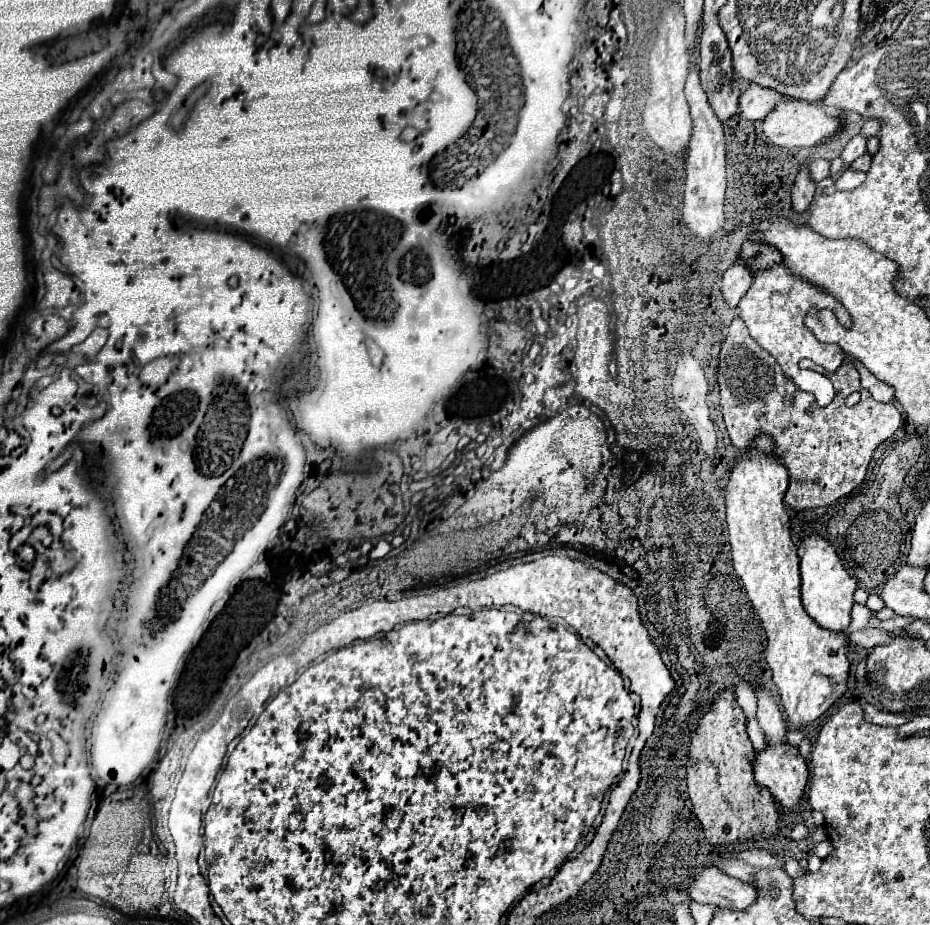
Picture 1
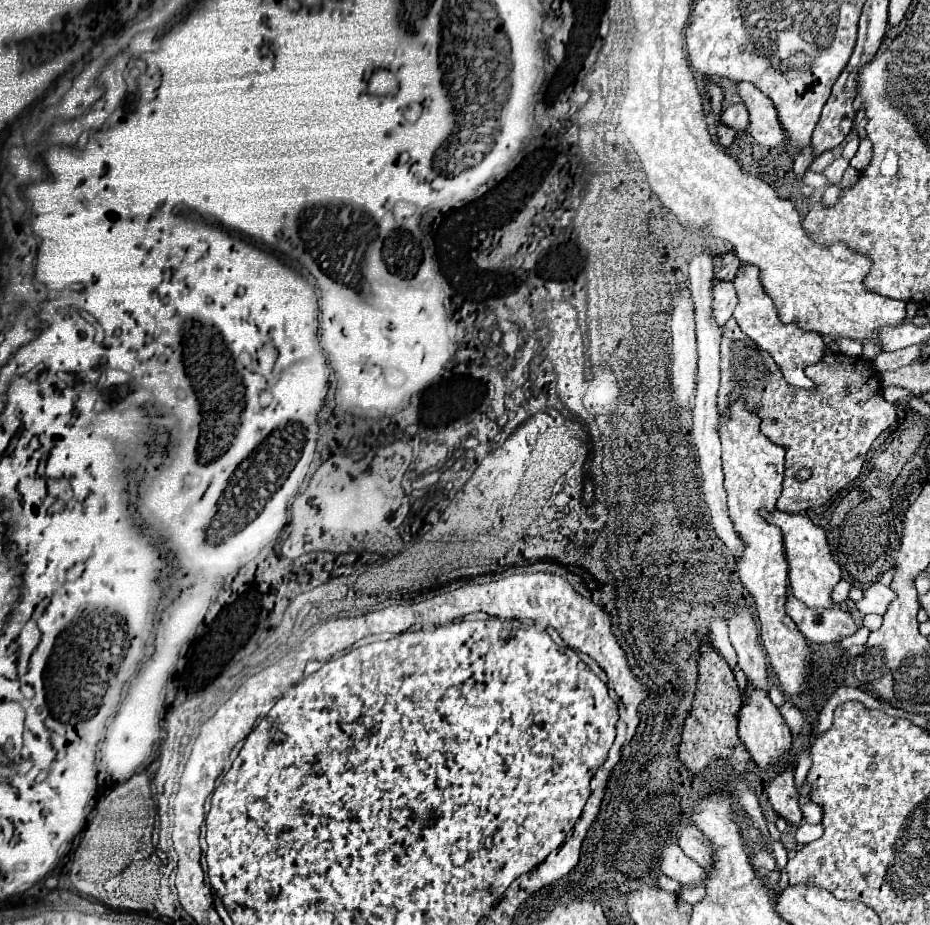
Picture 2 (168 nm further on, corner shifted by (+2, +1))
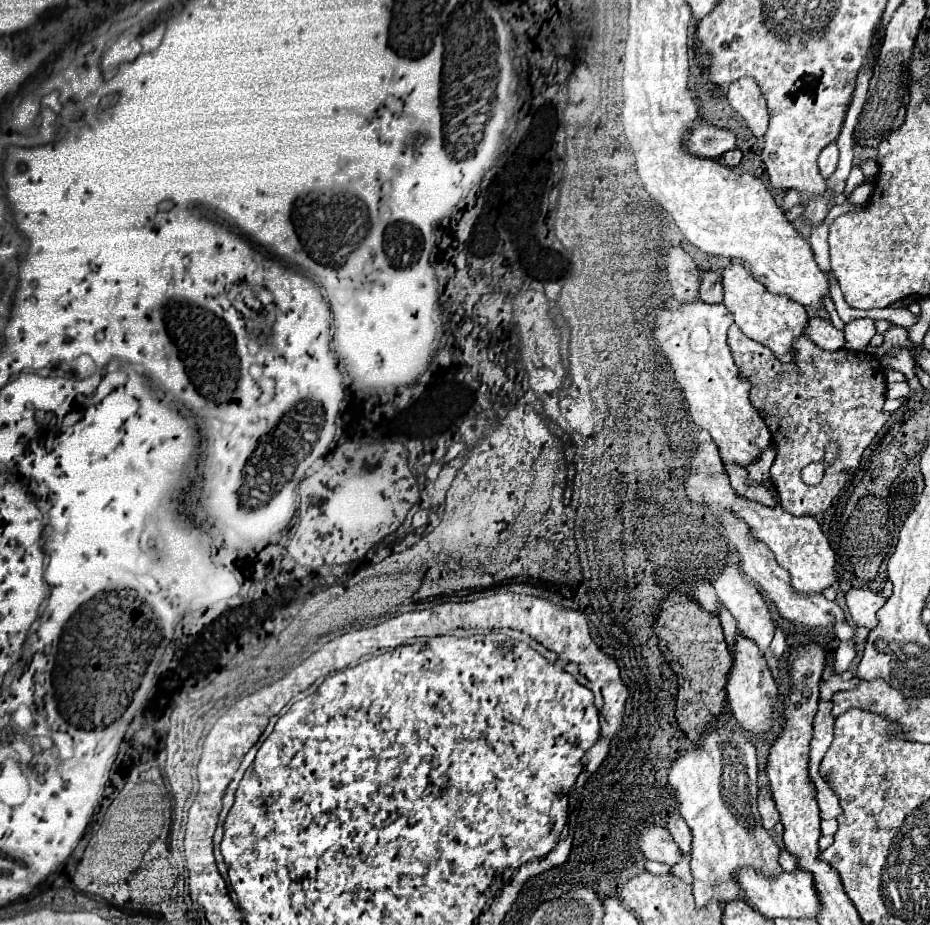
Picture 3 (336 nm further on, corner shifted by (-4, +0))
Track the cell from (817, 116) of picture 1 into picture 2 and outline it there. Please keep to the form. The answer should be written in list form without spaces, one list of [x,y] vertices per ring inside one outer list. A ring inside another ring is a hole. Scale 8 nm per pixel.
[[[736,83],[736,93],[750,115],[750,135],[756,143],[768,147],[784,147],[786,137],[782,135],[782,127],[778,127],[778,115],[770,99],[762,95],[752,83]]]

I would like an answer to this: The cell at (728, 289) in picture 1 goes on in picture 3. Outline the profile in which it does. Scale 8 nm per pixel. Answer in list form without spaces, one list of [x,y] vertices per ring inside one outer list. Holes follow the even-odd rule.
[[[696,302],[674,310],[660,310],[656,314],[652,338],[660,352],[666,356],[674,378],[682,386],[694,422],[708,430],[718,444],[724,472],[730,476],[732,488],[738,492],[738,496],[752,502],[776,504],[778,492],[772,482],[764,482],[762,486],[748,482],[748,466],[760,458],[764,448],[772,444],[772,438],[766,422],[760,418],[748,398],[750,384],[738,378],[738,368],[726,342],[726,332],[732,322],[732,312],[728,312],[724,304]]]

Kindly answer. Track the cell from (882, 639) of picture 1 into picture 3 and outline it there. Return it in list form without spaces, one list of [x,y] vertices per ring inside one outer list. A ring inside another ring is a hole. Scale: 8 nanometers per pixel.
[[[724,510],[716,520],[724,526],[726,536],[736,546],[736,550],[740,554],[740,562],[742,562],[744,574],[754,584],[762,586],[762,590],[768,594],[768,598],[776,604],[776,608],[782,614],[782,618],[786,618],[792,624],[802,624],[802,626],[808,626],[808,628],[828,628],[828,626],[834,626],[834,624],[846,620],[844,618],[844,610],[838,604],[826,600],[824,596],[810,596],[810,594],[796,592],[792,588],[788,572],[776,564],[776,560],[772,556],[772,550],[766,544],[760,544],[758,540],[752,540],[752,532],[748,532],[748,526],[744,524],[744,520],[738,520],[728,510]]]

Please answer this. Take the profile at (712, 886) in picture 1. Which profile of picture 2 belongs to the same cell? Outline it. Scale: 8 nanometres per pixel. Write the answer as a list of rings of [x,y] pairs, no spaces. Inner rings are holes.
[[[666,843],[662,847],[660,871],[682,885],[702,885],[702,879],[706,879],[704,869],[686,857],[676,843]]]

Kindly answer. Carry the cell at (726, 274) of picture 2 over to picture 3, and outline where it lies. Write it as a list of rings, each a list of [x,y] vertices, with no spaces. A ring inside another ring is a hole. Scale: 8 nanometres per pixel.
[[[704,272],[702,284],[700,284],[700,300],[702,302],[722,302],[724,290],[720,286],[720,272]]]

